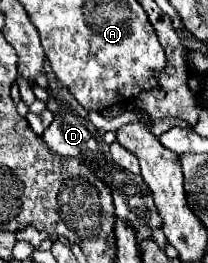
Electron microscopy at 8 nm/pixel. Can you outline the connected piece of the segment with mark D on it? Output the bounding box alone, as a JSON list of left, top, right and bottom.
[42,63,162,243]

